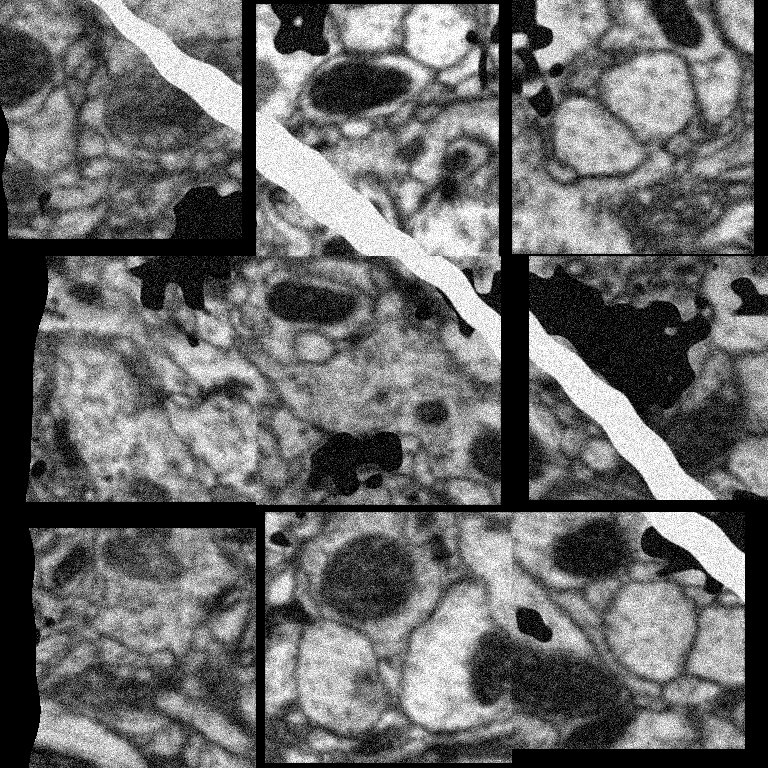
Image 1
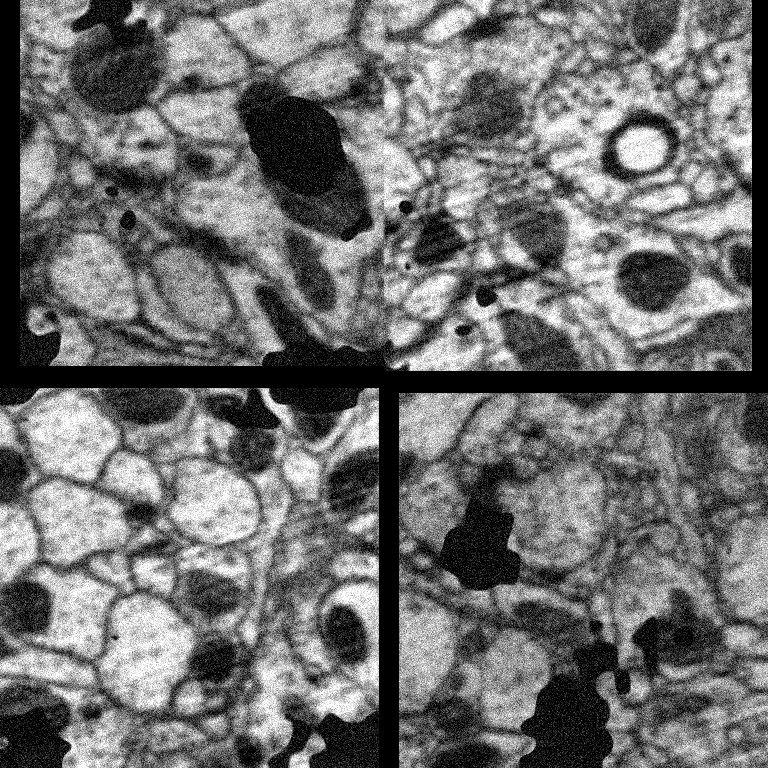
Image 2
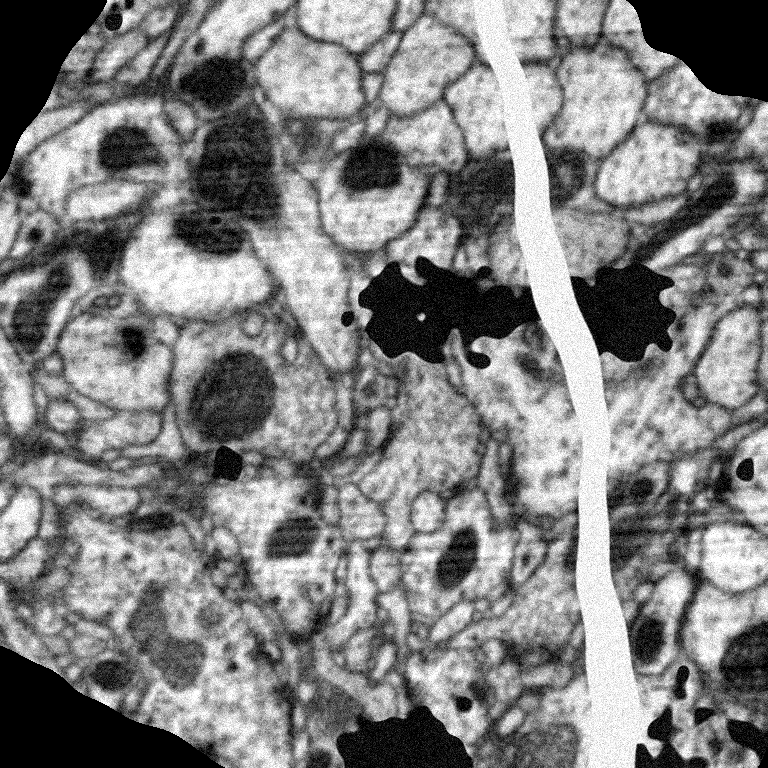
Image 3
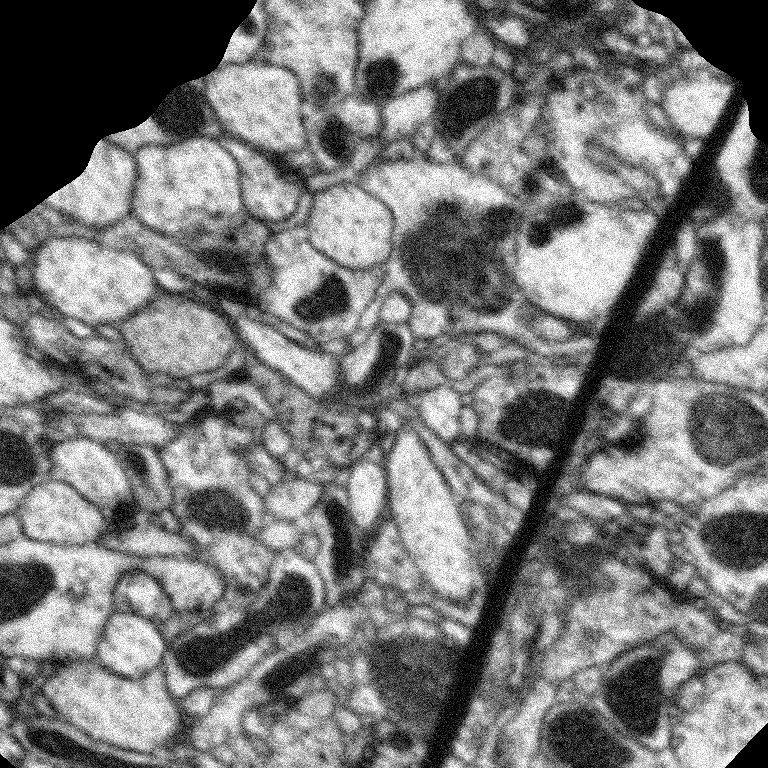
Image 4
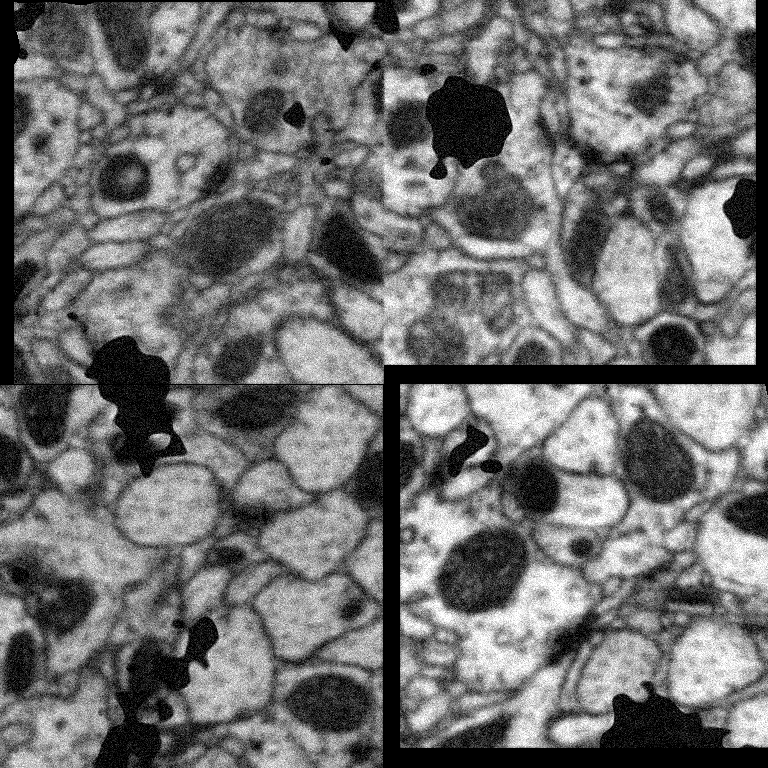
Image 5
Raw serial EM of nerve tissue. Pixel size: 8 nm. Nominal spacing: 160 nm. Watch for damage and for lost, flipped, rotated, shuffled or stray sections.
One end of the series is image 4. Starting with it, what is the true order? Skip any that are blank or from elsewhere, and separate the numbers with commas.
4, 5, 2, 3, 1

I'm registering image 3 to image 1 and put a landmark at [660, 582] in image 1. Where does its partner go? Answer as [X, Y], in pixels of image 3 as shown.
[374, 107]

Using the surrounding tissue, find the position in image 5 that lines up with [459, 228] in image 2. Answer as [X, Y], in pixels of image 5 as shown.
[309, 234]

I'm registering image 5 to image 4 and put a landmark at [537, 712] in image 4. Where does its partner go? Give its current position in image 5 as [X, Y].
[61, 302]

